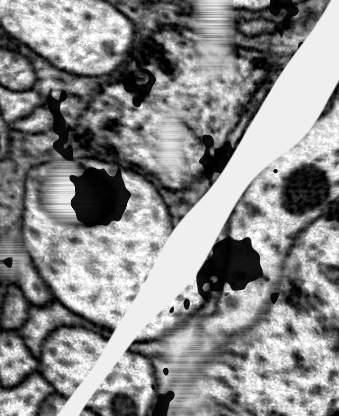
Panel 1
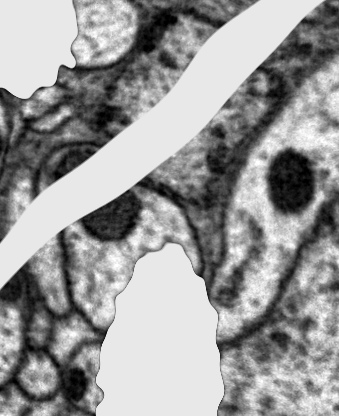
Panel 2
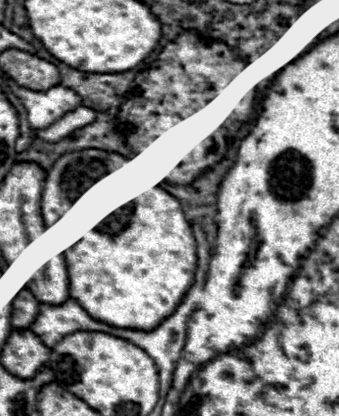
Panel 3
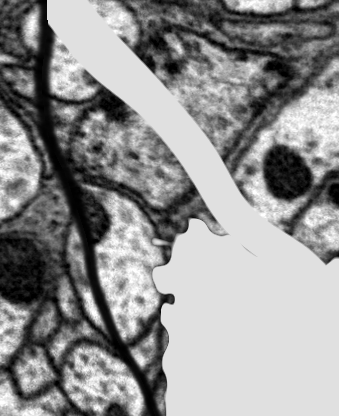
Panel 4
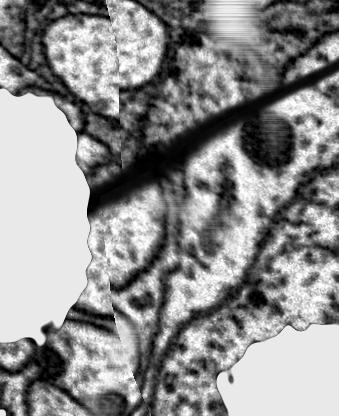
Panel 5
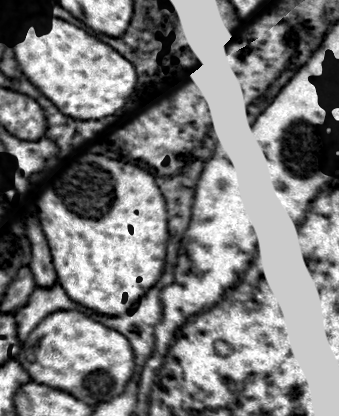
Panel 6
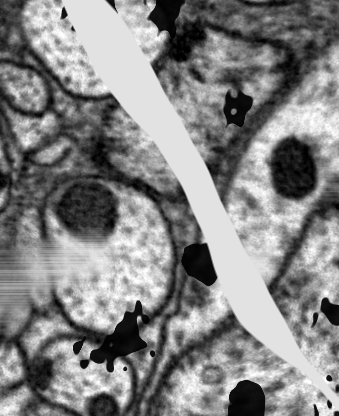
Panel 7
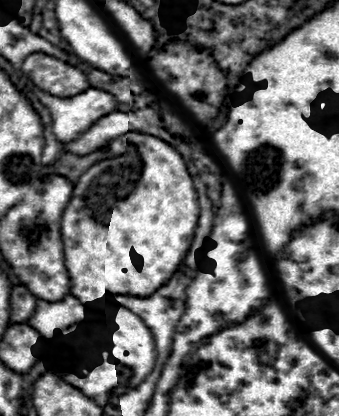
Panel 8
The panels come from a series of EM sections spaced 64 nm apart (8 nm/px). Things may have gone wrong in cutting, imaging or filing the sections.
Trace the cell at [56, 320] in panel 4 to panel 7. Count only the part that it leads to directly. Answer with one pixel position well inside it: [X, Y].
[20, 314]

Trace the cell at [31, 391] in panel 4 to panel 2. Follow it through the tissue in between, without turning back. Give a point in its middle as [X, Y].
[41, 377]

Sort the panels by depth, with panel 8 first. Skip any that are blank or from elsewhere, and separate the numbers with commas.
8, 3, 5, 2, 7, 6, 1, 4

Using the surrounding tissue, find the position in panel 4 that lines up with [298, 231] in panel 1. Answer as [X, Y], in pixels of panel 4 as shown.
[292, 217]

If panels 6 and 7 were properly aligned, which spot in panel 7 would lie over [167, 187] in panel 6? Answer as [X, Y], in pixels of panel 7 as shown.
[171, 213]

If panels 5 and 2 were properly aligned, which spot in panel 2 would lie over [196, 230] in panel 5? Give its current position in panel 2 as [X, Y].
[226, 279]

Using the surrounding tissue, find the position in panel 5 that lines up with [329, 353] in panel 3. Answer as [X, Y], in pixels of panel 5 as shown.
[303, 311]

